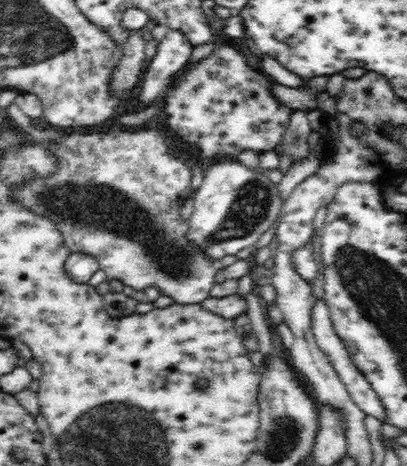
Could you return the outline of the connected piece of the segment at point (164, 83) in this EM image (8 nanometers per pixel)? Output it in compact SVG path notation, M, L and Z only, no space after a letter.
M171 30L158 42L156 53L142 74L140 105L148 106L158 100L168 88L170 79L183 71L192 56L192 48L185 33Z

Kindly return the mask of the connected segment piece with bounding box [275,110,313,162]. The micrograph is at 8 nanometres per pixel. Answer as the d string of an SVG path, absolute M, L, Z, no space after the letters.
M293 111L288 122L287 132L283 140L276 146L276 154L288 154L293 162L306 158L308 153L304 151L310 133L313 132L307 114L302 111Z

